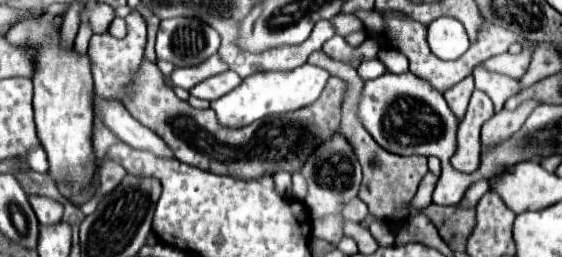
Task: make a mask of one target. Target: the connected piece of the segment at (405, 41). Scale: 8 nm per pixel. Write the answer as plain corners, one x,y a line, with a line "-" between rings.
384,17
388,29
386,29
386,39
388,39
388,45
400,53
404,53
410,61
410,71
422,79
426,79
428,83
432,83
438,91
446,91
450,89
450,85
456,85
458,81
462,81
464,77
472,75
472,69
478,65
478,63
484,63
486,59
490,59
494,55
494,43
518,43
522,41
520,35
508,31
508,29
502,29
498,25
490,25
488,21
484,23
482,31
478,33
478,41
456,61
442,61
438,59
436,55
432,55
428,43
426,43
426,25
414,21
414,19
394,19
394,17

